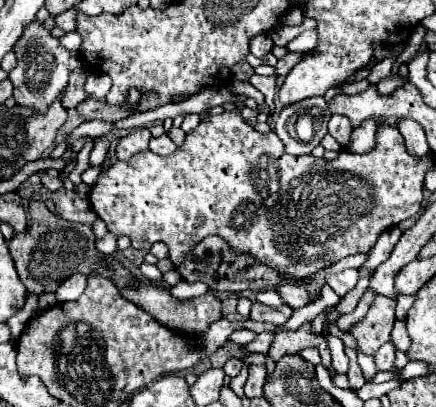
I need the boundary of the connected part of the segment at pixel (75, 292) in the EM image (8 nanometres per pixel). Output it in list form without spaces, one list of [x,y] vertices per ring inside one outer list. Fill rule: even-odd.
[[[77,273],[77,275],[73,275],[73,277],[67,277],[67,279],[61,283],[61,287],[55,291],[57,301],[59,301],[59,303],[65,303],[65,301],[75,301],[75,299],[79,299],[81,293],[85,291],[85,285],[87,285],[87,277],[81,275],[81,273]]]

